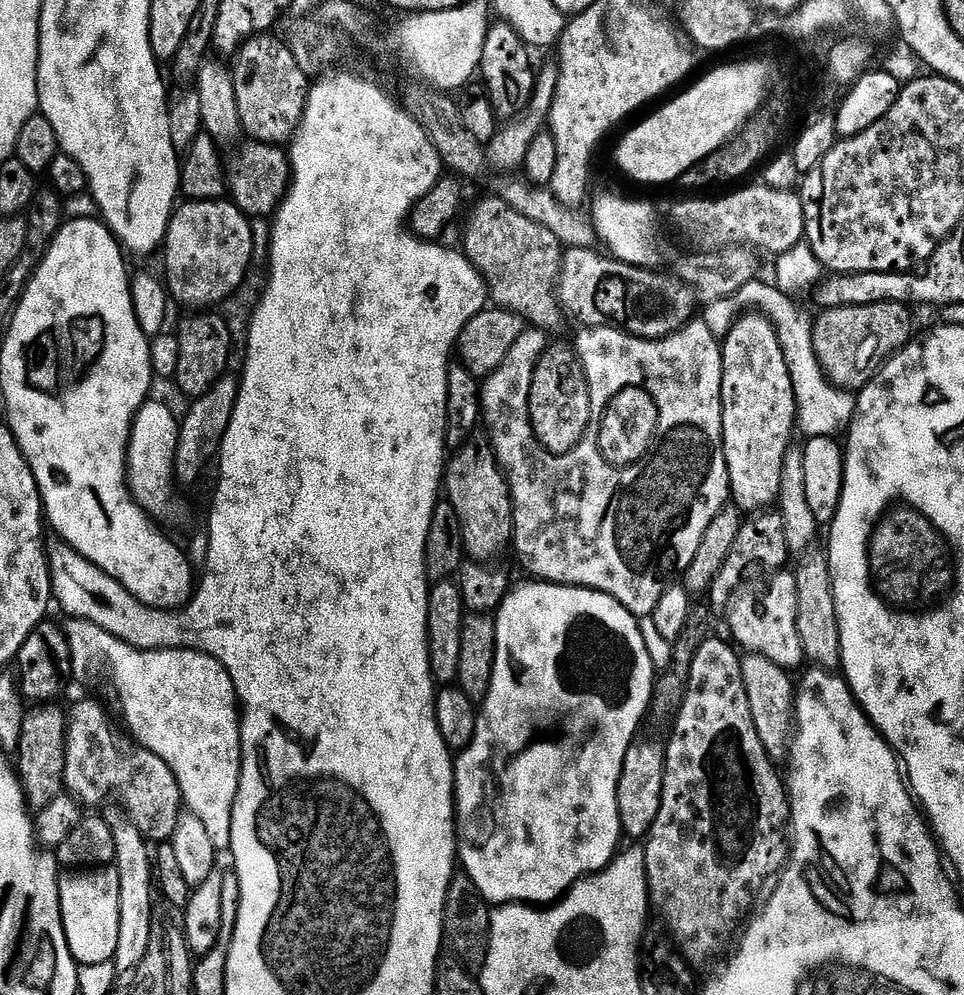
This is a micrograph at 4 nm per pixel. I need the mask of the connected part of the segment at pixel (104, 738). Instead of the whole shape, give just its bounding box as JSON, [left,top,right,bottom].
[65,700,182,842]

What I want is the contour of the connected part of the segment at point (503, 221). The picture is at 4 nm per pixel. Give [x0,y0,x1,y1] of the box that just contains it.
[462,198,562,330]

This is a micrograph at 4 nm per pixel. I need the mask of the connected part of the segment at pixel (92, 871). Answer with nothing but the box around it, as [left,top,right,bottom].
[60,866,118,965]

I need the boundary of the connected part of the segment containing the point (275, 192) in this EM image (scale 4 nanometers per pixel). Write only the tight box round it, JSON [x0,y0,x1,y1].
[223,138,292,218]

